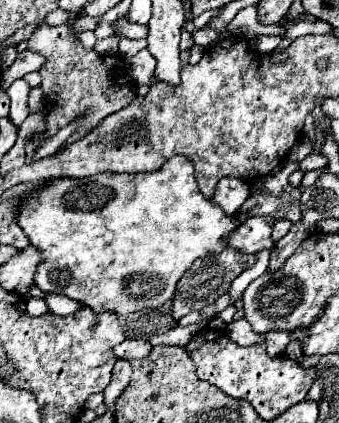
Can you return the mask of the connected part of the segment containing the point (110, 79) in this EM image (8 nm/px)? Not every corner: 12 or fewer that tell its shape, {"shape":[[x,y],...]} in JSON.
{"shape":[[38,25],[30,51],[46,95],[46,139],[62,147],[130,105],[124,57],[86,51],[68,25]]}

